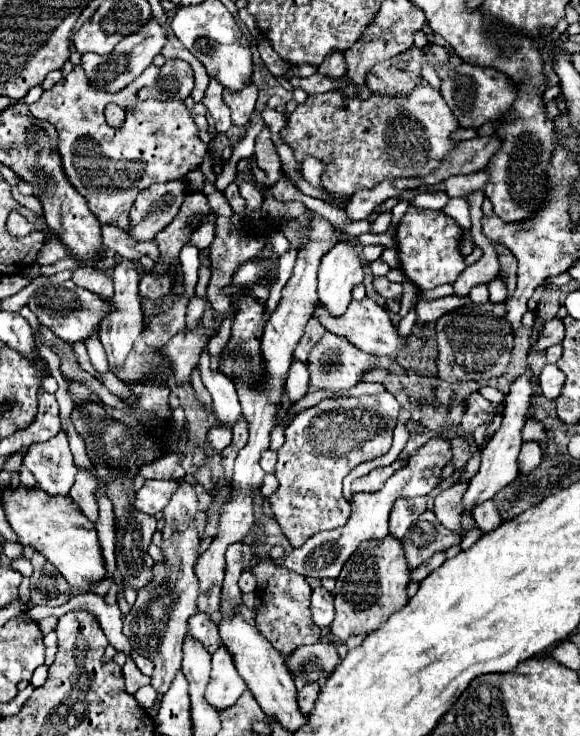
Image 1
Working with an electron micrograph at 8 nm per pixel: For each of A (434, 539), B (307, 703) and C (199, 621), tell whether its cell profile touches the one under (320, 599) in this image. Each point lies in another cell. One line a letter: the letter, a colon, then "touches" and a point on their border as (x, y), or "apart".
A: apart
B: apart
C: apart

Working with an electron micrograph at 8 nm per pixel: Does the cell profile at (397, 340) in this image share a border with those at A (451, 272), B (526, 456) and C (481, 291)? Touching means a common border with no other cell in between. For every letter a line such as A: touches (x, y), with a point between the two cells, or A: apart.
A: apart
B: apart
C: apart

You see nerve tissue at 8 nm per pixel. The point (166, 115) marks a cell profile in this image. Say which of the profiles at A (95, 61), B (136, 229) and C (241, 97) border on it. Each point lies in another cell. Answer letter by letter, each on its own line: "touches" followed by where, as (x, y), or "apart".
A: touches (102, 88)
B: touches (143, 190)
C: apart

